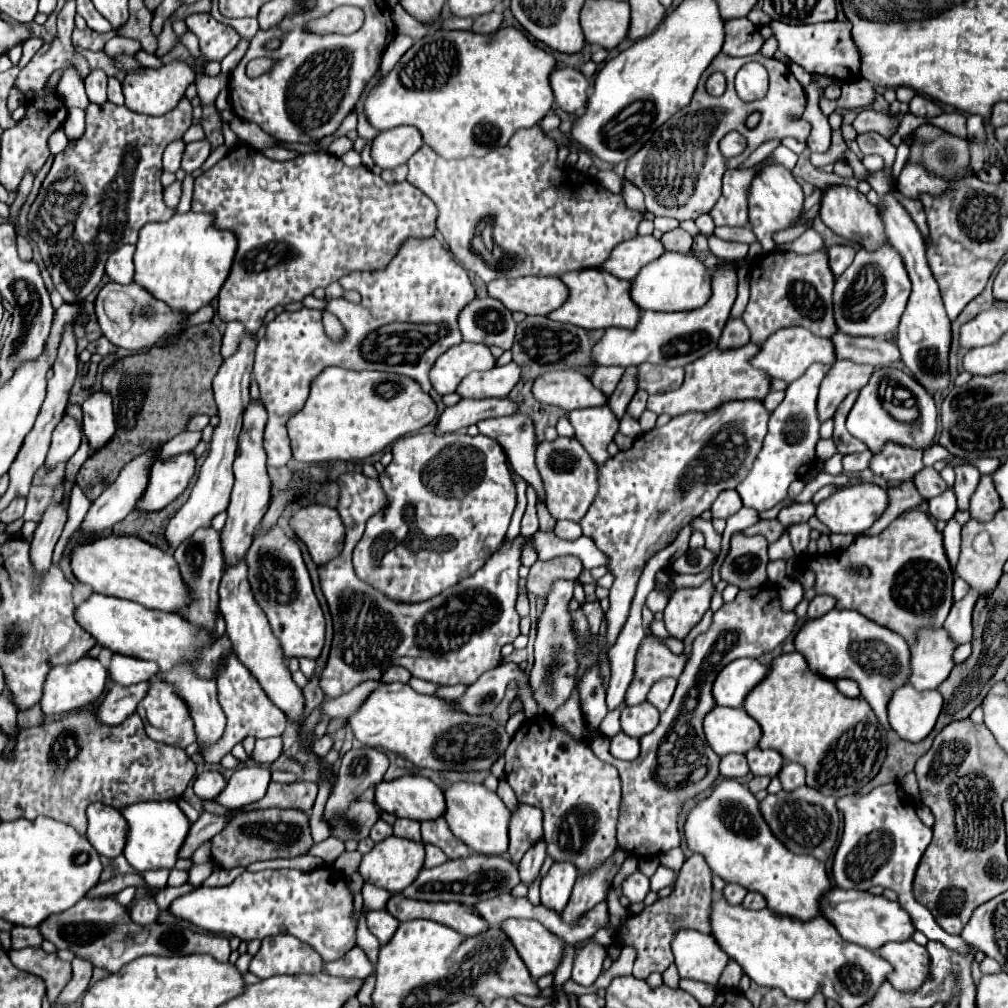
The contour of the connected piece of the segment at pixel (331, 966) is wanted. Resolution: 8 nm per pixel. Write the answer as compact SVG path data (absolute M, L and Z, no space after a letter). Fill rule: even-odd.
M353 947L345 957L341 957L339 961L327 963L325 971L333 977L357 977L363 979L367 975L373 973L373 965L367 959L365 951L361 947Z

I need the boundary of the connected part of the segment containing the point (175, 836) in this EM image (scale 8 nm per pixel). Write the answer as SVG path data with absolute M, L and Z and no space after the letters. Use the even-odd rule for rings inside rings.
M151 801L151 803L133 803L119 811L125 821L129 823L129 833L125 839L123 855L129 861L129 865L143 873L149 867L151 869L173 869L177 861L177 853L189 833L189 819L183 815L179 805L175 801Z

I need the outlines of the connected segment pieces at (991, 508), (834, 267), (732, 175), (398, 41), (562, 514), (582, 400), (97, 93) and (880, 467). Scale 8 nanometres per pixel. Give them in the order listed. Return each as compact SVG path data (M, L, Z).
M983 475L973 497L971 497L971 507L969 513L975 521L987 523L995 517L995 513L1001 509L1001 499L997 497L997 491L993 489L993 481L989 475Z
M851 245L829 247L829 265L831 265L831 271L835 273L835 277L839 277L851 265L853 257L855 257L855 249Z
M757 167L747 171L729 169L725 173L723 195L709 213L715 225L729 225L729 227L747 225L747 185L751 183L753 173L757 173Z
M395 35L393 41L391 41L391 43L387 45L387 49L385 49L379 77L385 77L385 75L399 63L399 59L409 51L411 45L413 45L413 39L411 39L411 37L407 37L407 35Z
M557 437L553 443L543 441L537 447L537 469L543 477L545 491L547 491L547 509L549 513L559 519L581 521L587 513L591 501L597 495L597 465L583 449L583 445L575 439Z
M555 371L541 375L533 385L533 395L537 401L547 405L557 405L565 411L583 407L607 405L605 393L597 391L593 383L577 371Z
M93 69L85 79L85 93L91 103L103 105L107 101L107 75L101 69Z
M887 443L879 455L871 459L871 471L885 481L911 481L925 465L919 449Z

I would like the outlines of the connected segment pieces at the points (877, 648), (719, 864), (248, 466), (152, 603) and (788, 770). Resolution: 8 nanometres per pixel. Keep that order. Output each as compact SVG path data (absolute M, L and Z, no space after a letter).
M833 609L823 617L809 619L801 625L799 633L795 635L795 649L805 657L809 669L817 675L825 675L827 679L853 679L861 687L863 699L871 705L877 719L885 729L887 725L887 703L893 691L909 681L909 645L907 641L861 617L859 613L845 611L845 609Z
M725 779L713 787L709 797L697 801L687 813L683 833L687 847L703 855L715 875L727 883L739 883L749 891L761 893L769 909L799 921L821 915L819 899L831 889L825 863L785 849L773 837L769 825L765 825L755 795L739 781Z
M251 401L243 415L243 431L239 435L239 451L237 451L237 459L233 465L235 487L231 493L231 503L227 507L229 517L221 531L221 551L223 551L225 567L237 565L245 557L245 553L253 541L253 533L259 527L259 523L271 503L271 479L265 469L265 449L263 449L265 421L267 421L267 413L265 413L265 407L261 405L261 401Z
M101 535L91 543L83 543L71 551L71 569L77 581L93 587L95 593L129 599L147 609L177 613L189 605L187 587L179 575L177 563L169 553L135 535Z
M785 763L777 777L785 791L795 791L797 787L805 785L805 769L797 763Z

